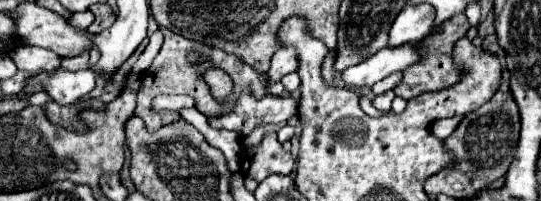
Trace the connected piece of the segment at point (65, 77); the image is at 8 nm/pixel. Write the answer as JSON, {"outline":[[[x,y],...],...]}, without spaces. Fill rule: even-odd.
{"outline":[[[56,70],[52,74],[42,72],[36,78],[32,78],[28,84],[34,84],[34,82],[42,82],[44,90],[52,96],[54,102],[68,106],[94,90],[96,76],[92,70],[78,70],[78,72]]]}

